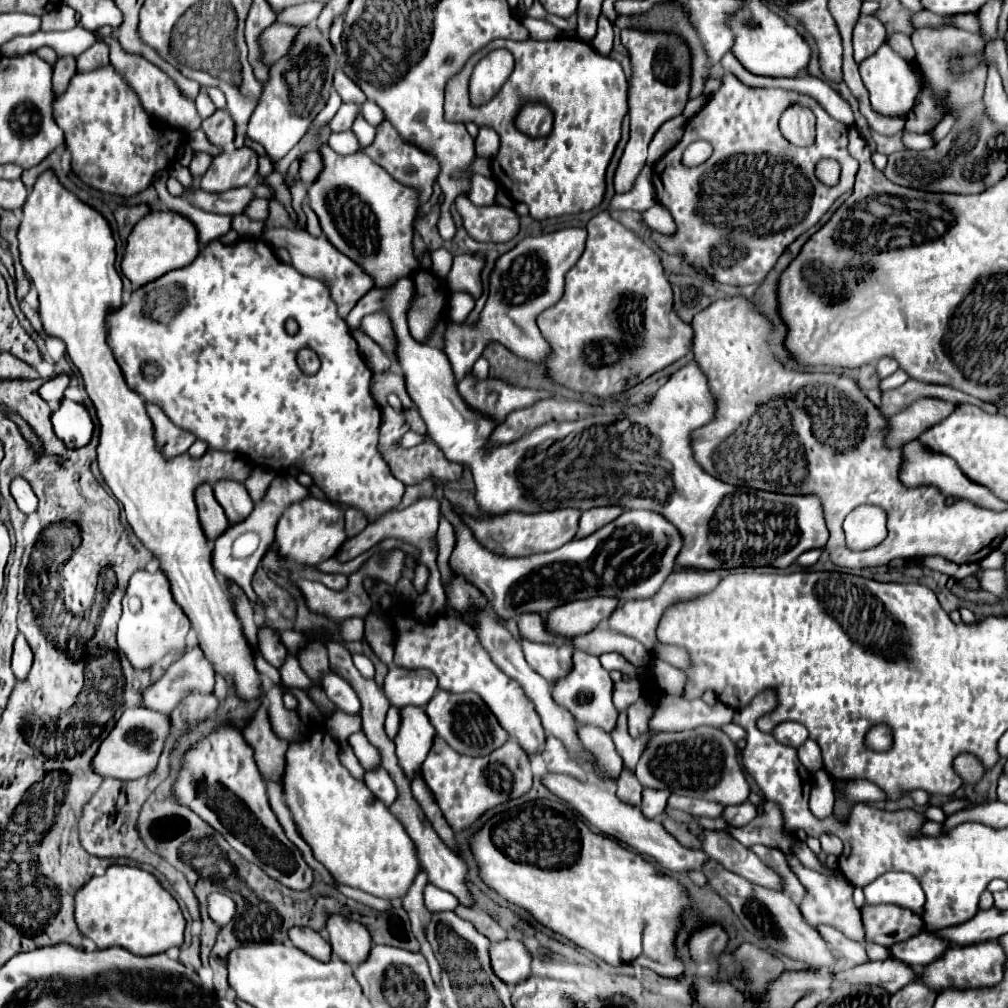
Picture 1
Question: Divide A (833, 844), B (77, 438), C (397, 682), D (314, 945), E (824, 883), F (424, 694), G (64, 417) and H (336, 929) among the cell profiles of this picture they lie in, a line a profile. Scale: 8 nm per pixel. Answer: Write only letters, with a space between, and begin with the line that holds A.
A
B G
C F
D
E
H

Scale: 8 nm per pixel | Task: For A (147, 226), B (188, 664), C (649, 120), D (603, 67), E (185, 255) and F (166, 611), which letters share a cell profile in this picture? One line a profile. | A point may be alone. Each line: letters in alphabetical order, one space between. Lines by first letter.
A E
B
C
D
F

